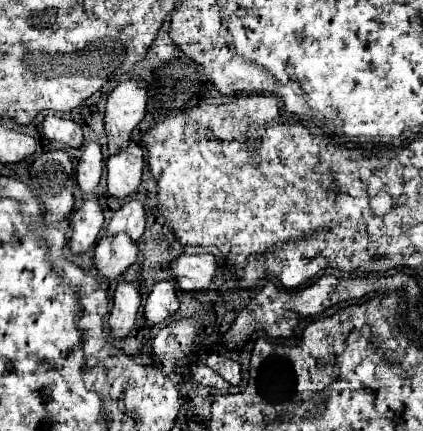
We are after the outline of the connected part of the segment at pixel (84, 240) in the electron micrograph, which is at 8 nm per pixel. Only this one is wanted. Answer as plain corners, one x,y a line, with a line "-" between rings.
85,200
83,206
71,216
73,234
69,238
69,250
75,254
87,252
99,236
103,226
103,210
95,200

